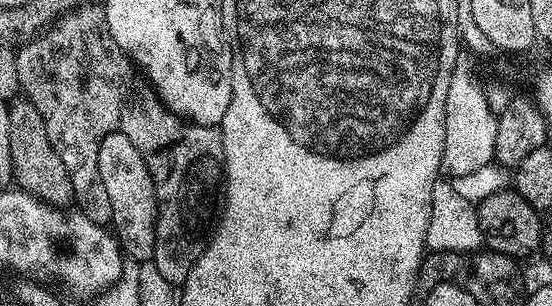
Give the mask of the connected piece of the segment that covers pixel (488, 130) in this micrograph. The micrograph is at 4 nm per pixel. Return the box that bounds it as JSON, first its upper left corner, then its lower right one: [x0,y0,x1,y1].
[439,48,496,179]

